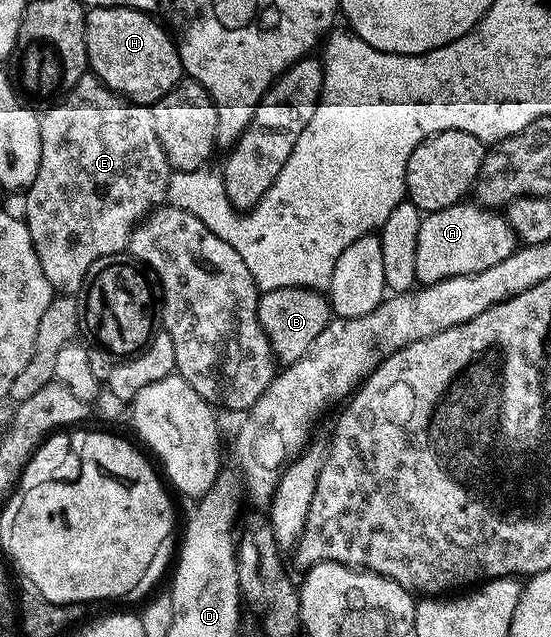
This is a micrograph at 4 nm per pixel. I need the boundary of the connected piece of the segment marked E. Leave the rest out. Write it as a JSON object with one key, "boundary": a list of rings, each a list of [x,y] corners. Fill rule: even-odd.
{"boundary":[[[91,71],[85,72],[75,87],[50,105],[53,106],[39,117],[39,171],[23,193],[23,220],[27,231],[31,231],[39,267],[43,267],[43,275],[47,275],[47,283],[51,283],[54,294],[77,295],[82,292],[91,263],[103,259],[103,255],[126,252],[133,228],[154,209],[166,204],[171,170],[163,147],[159,147],[159,135],[155,135],[152,108],[136,105],[134,101],[111,92]]]}

